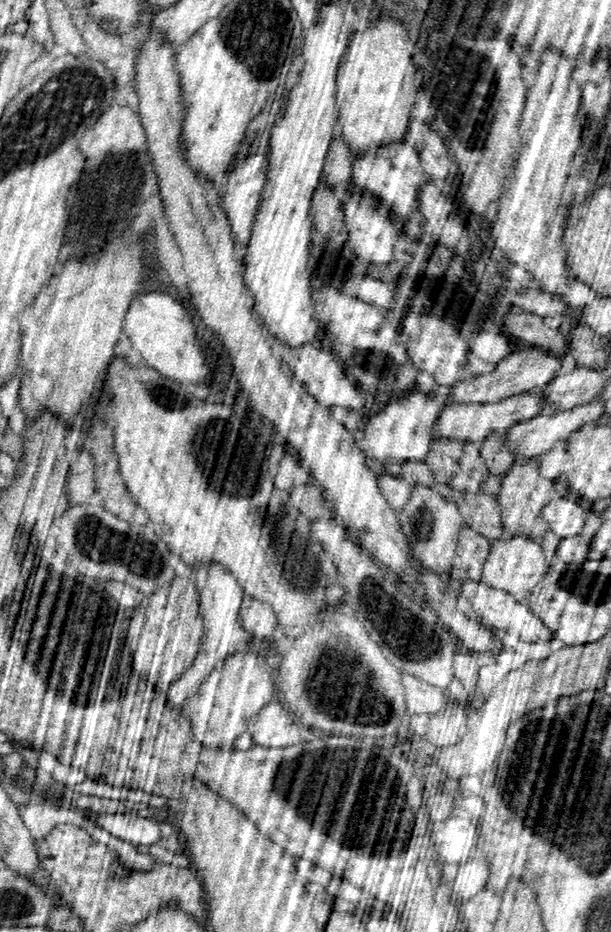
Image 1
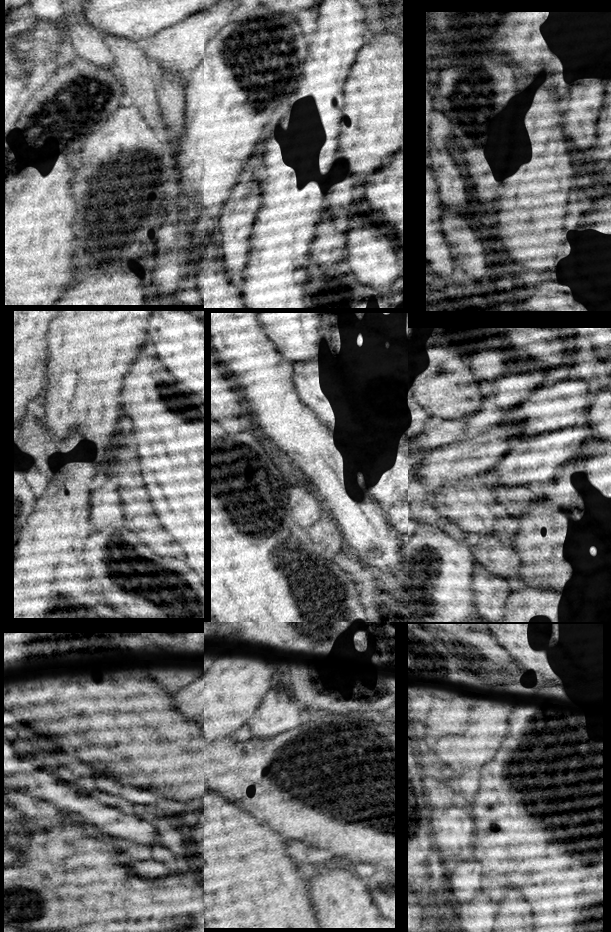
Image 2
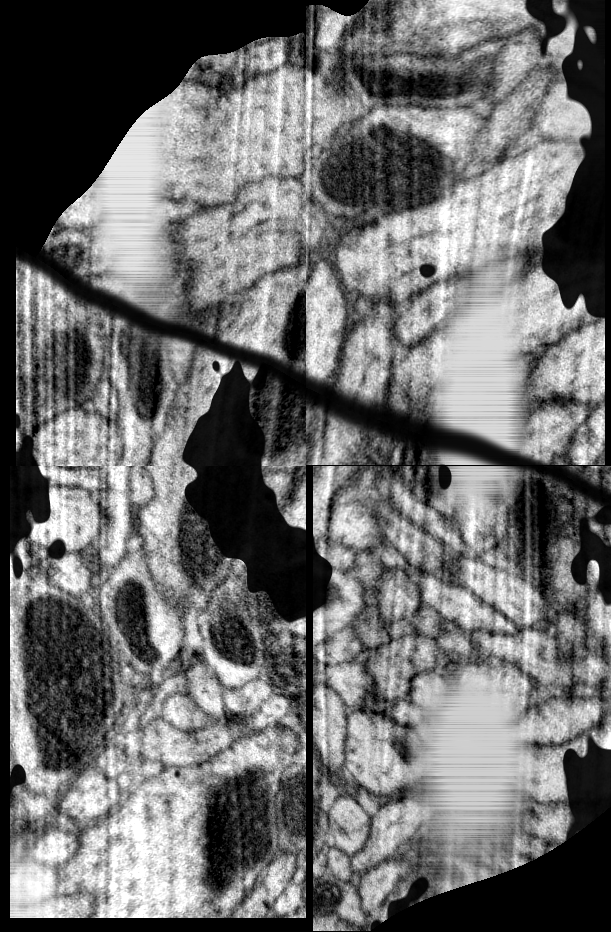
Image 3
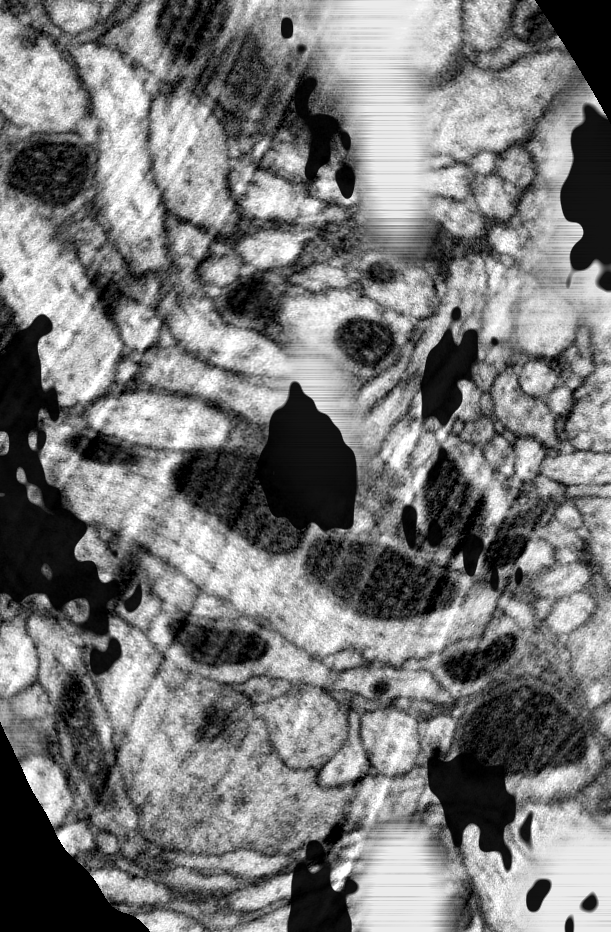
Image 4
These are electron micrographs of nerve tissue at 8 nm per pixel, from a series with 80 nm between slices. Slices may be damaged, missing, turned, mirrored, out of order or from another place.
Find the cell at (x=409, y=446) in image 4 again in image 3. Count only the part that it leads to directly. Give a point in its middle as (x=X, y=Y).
(x=352, y=523)

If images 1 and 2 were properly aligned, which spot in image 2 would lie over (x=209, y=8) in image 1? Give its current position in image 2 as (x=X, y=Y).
(x=216, y=21)

